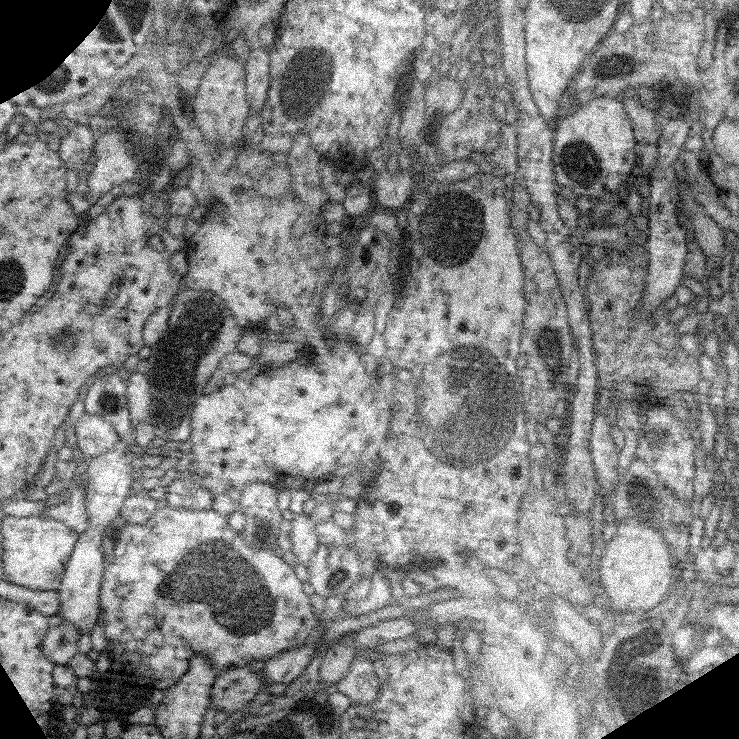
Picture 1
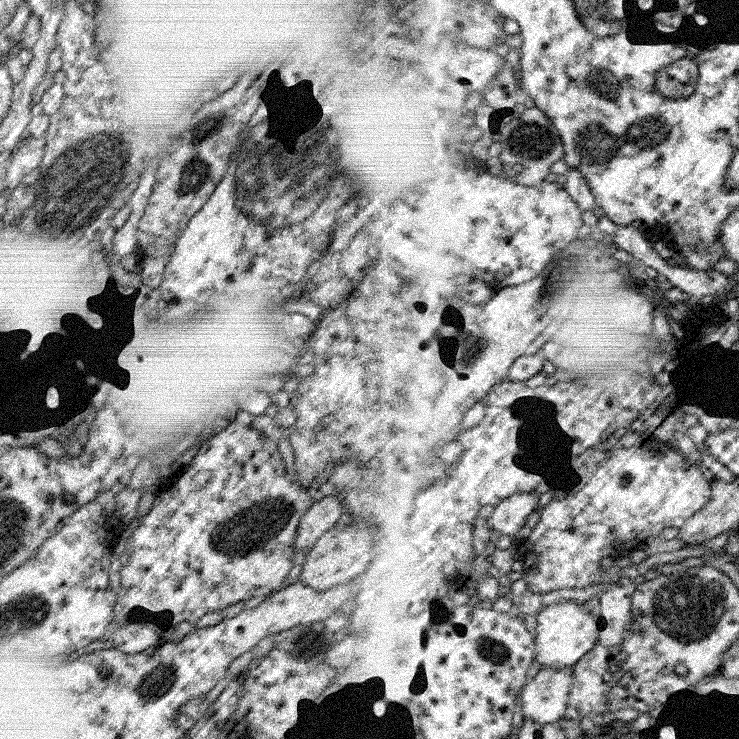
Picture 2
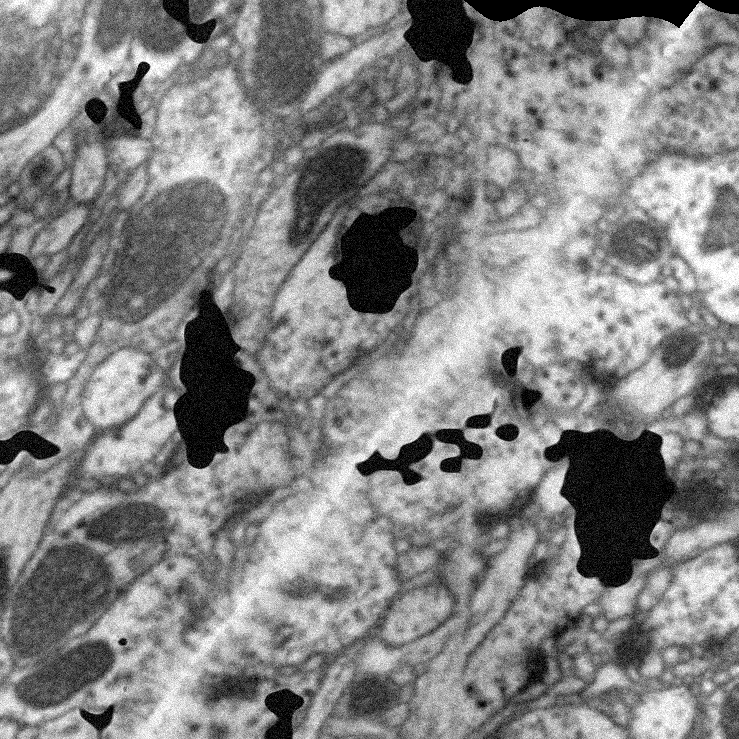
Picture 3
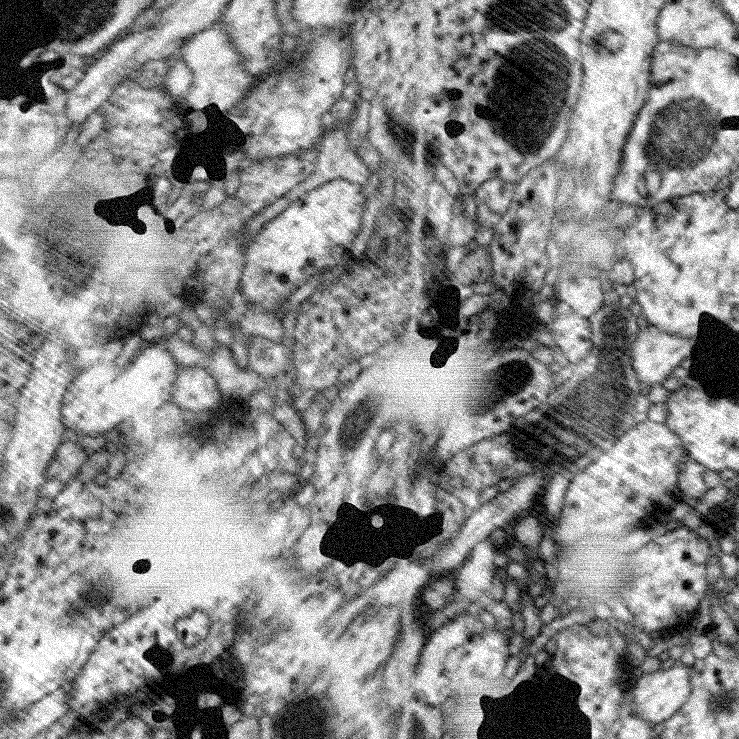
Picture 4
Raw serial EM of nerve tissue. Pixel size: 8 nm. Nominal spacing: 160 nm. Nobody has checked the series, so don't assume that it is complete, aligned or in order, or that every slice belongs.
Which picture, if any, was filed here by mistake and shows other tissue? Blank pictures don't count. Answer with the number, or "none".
none

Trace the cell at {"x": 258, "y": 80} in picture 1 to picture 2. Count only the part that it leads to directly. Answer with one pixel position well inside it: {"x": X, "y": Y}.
{"x": 325, "y": 512}

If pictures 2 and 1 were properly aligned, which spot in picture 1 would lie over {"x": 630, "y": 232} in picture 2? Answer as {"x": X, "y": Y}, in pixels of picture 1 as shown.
{"x": 129, "y": 508}

